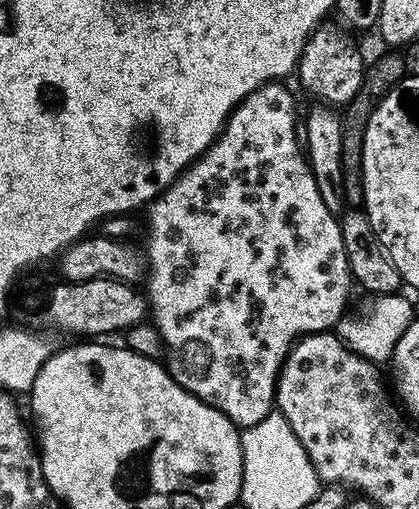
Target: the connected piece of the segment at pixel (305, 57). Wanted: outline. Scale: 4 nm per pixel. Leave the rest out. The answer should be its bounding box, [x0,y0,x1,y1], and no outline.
[295,21,366,109]

